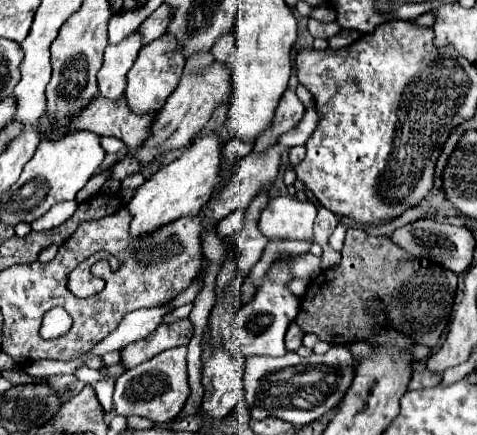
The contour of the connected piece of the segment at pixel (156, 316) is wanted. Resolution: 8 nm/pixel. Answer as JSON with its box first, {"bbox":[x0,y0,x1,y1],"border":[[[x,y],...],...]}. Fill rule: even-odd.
{"bbox":[87,307,169,355],"border":[[[155,307],[155,309],[137,309],[131,311],[129,315],[125,315],[119,323],[119,327],[105,337],[103,341],[99,341],[87,355],[105,355],[109,351],[119,351],[125,345],[139,341],[143,337],[147,337],[157,325],[161,325],[163,315],[169,313],[167,307]]]}

